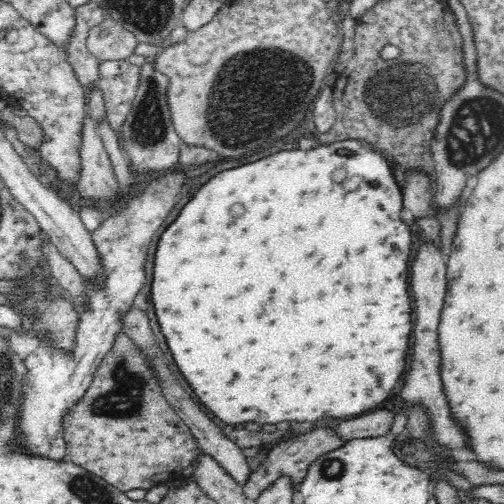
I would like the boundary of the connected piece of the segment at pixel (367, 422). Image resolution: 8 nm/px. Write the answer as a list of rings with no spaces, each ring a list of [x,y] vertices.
[[[374,410],[372,414],[342,422],[340,426],[336,426],[336,432],[348,441],[356,437],[386,436],[394,424],[394,416],[392,410]]]

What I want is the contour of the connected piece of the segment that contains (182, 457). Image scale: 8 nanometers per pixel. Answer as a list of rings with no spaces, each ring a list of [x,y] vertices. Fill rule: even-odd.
[[[117,334],[113,338],[110,350],[97,366],[85,398],[82,398],[82,402],[74,406],[70,414],[64,418],[64,440],[67,444],[68,460],[82,465],[91,473],[102,476],[106,482],[121,491],[133,488],[148,490],[164,483],[180,470],[188,468],[190,462],[200,452],[188,426],[182,424],[174,414],[174,410],[164,402],[160,388],[152,378],[152,372],[125,334],[122,334],[122,340]]]

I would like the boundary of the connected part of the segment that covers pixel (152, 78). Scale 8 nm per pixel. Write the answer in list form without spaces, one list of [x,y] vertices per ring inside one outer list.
[[[158,55],[146,57],[144,64],[139,66],[138,90],[120,136],[123,153],[130,159],[128,163],[138,174],[165,171],[167,168],[179,166],[177,160],[183,144],[173,127],[166,96],[170,77],[156,67],[156,56]]]

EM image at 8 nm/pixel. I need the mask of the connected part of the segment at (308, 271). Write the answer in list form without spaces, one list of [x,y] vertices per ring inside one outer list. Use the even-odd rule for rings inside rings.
[[[340,140],[328,146],[318,146],[314,150],[284,150],[284,152],[276,152],[268,158],[262,158],[258,162],[246,164],[246,166],[238,166],[232,170],[222,170],[216,176],[212,176],[204,186],[200,186],[200,190],[192,196],[192,200],[188,204],[182,206],[182,210],[178,212],[178,216],[174,218],[174,222],[160,234],[158,238],[158,246],[156,246],[156,254],[154,254],[154,266],[152,266],[152,284],[150,284],[150,300],[154,306],[154,314],[160,326],[160,332],[166,340],[166,346],[174,358],[174,364],[178,366],[182,378],[188,382],[192,394],[200,400],[200,404],[214,414],[214,418],[218,418],[220,422],[236,428],[236,426],[244,427],[246,424],[265,424],[278,426],[278,422],[316,422],[316,420],[324,420],[324,418],[340,418],[340,416],[352,416],[352,414],[360,414],[368,408],[374,408],[376,404],[380,404],[382,400],[388,398],[388,394],[392,392],[392,388],[398,384],[402,370],[404,370],[404,354],[408,352],[408,340],[410,340],[410,296],[406,292],[406,260],[410,258],[410,249],[412,244],[412,235],[409,226],[403,221],[401,211],[403,209],[402,190],[395,184],[391,168],[387,167],[387,162],[383,154],[374,152],[366,141],[360,140]]]

